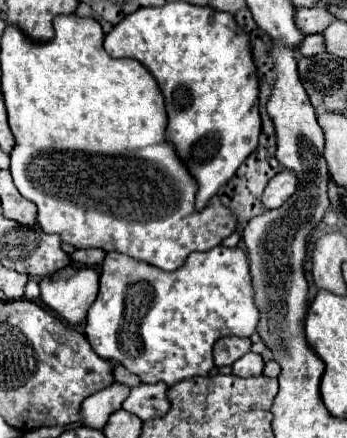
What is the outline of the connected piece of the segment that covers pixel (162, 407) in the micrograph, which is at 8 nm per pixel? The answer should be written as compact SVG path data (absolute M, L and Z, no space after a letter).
M141 384L131 388L131 394L123 402L123 410L139 416L143 422L165 416L169 412L167 384Z

